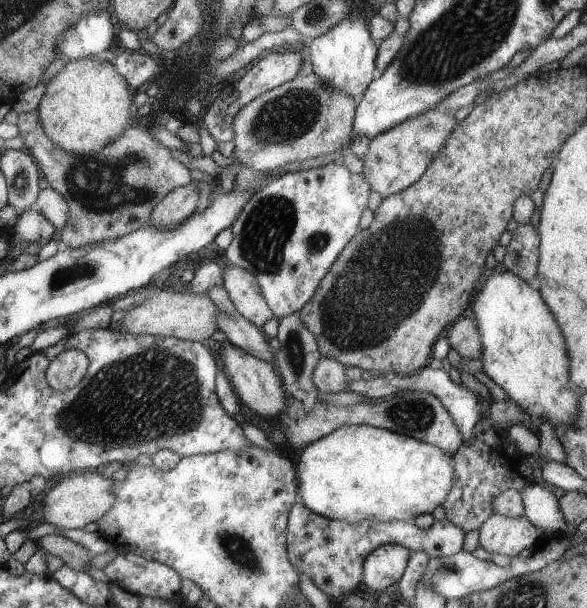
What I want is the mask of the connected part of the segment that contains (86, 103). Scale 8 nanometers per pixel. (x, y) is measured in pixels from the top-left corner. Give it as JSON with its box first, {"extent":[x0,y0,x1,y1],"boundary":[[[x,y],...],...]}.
{"extent":[38,57,134,155],"boundary":[[[95,57],[71,60],[46,84],[38,111],[47,136],[64,151],[76,155],[98,154],[115,142],[132,125],[134,93],[126,80],[109,62]]]}

